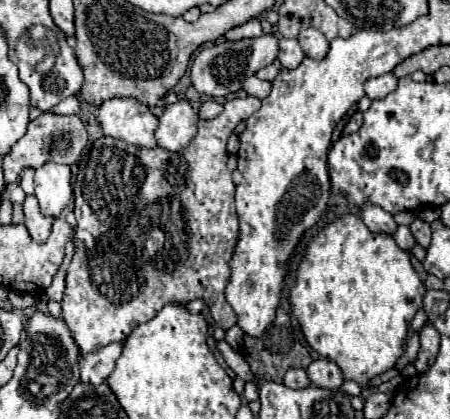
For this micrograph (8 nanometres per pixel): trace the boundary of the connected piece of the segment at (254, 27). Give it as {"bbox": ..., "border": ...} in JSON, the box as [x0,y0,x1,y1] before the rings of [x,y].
{"bbox":[223,19,263,41],"border":[[[251,19],[251,21],[247,21],[247,23],[239,25],[239,27],[229,29],[223,37],[225,37],[227,41],[239,41],[239,39],[253,39],[253,37],[259,37],[261,33],[263,33],[263,31],[261,31],[259,19]]]}

